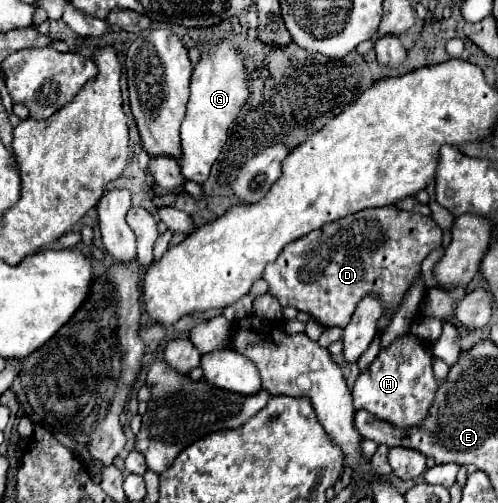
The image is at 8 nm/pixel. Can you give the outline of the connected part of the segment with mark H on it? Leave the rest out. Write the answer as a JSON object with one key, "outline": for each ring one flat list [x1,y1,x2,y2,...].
{"outline":[[402,335,394,339,388,347,382,347,370,367,358,375,352,387,354,407,366,409,374,417,388,421,390,425,400,429,420,427,430,415,430,407,440,387,440,381,432,371,432,361,434,355,430,343,414,335]]}

